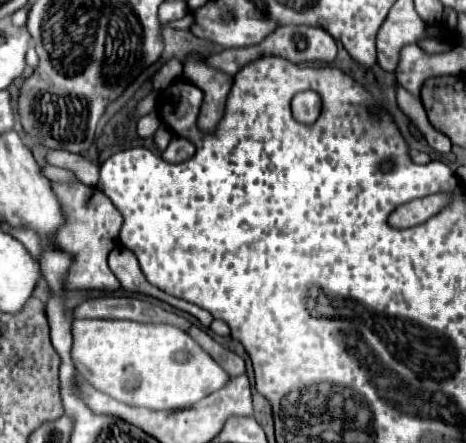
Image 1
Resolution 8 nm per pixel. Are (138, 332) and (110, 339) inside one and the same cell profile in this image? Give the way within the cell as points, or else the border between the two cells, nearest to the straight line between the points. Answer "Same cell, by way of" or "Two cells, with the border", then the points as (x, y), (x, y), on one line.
Same cell, by way of (124, 336)

